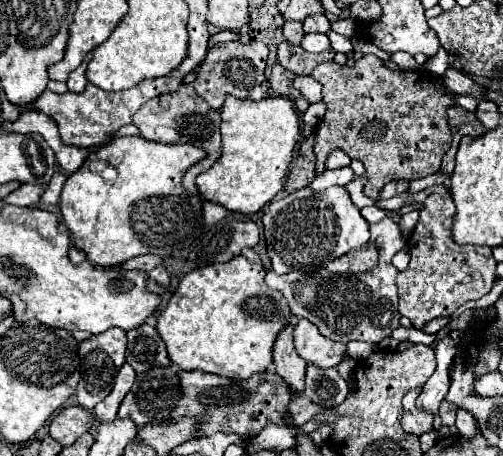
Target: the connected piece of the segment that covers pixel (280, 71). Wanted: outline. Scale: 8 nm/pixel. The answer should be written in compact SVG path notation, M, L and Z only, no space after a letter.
M279 62L273 66L271 70L271 78L269 78L269 84L273 88L273 92L277 92L279 96L285 96L289 100L297 100L301 94L293 88L293 74L287 72Z

